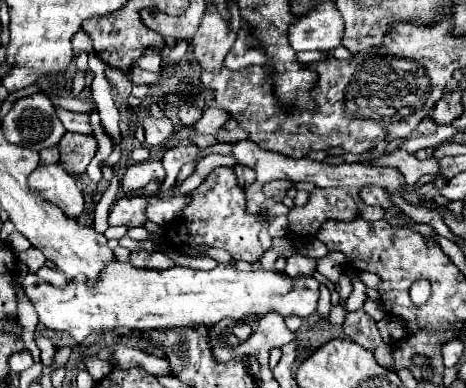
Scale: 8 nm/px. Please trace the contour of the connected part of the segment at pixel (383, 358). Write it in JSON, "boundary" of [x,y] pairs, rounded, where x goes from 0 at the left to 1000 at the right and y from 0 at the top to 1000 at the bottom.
{"boundary":[[[822,884],[813,899],[805,899],[800,915],[805,915],[805,925],[809,925],[813,941],[822,941],[822,946],[830,946],[830,951],[843,946],[843,936],[839,936],[839,930],[843,930],[843,915],[839,915],[839,894],[835,894],[830,884]]]}

